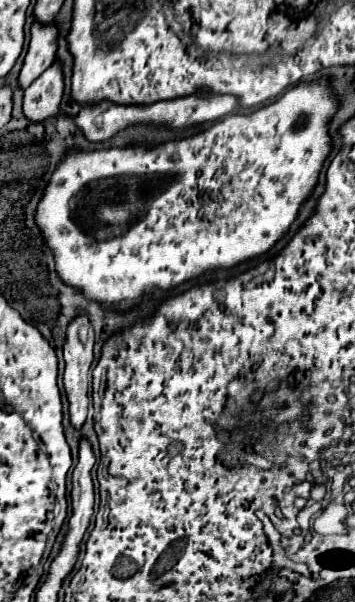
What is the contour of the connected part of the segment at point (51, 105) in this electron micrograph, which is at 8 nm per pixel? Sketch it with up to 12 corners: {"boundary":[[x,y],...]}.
{"boundary":[[60,65],[46,69],[26,91],[30,123],[58,115],[64,93]]}

